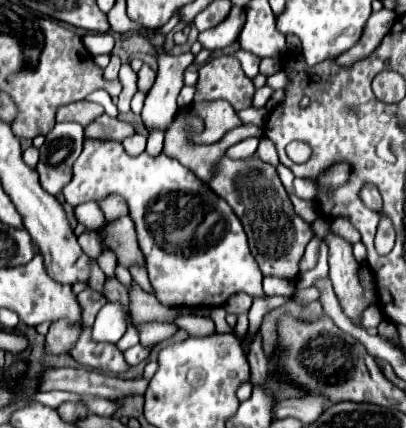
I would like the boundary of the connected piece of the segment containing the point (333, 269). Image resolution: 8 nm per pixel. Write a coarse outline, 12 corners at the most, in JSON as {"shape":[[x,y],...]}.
{"shape":[[328,230],[330,280],[342,310],[358,316],[376,296],[358,282],[352,244]]}

